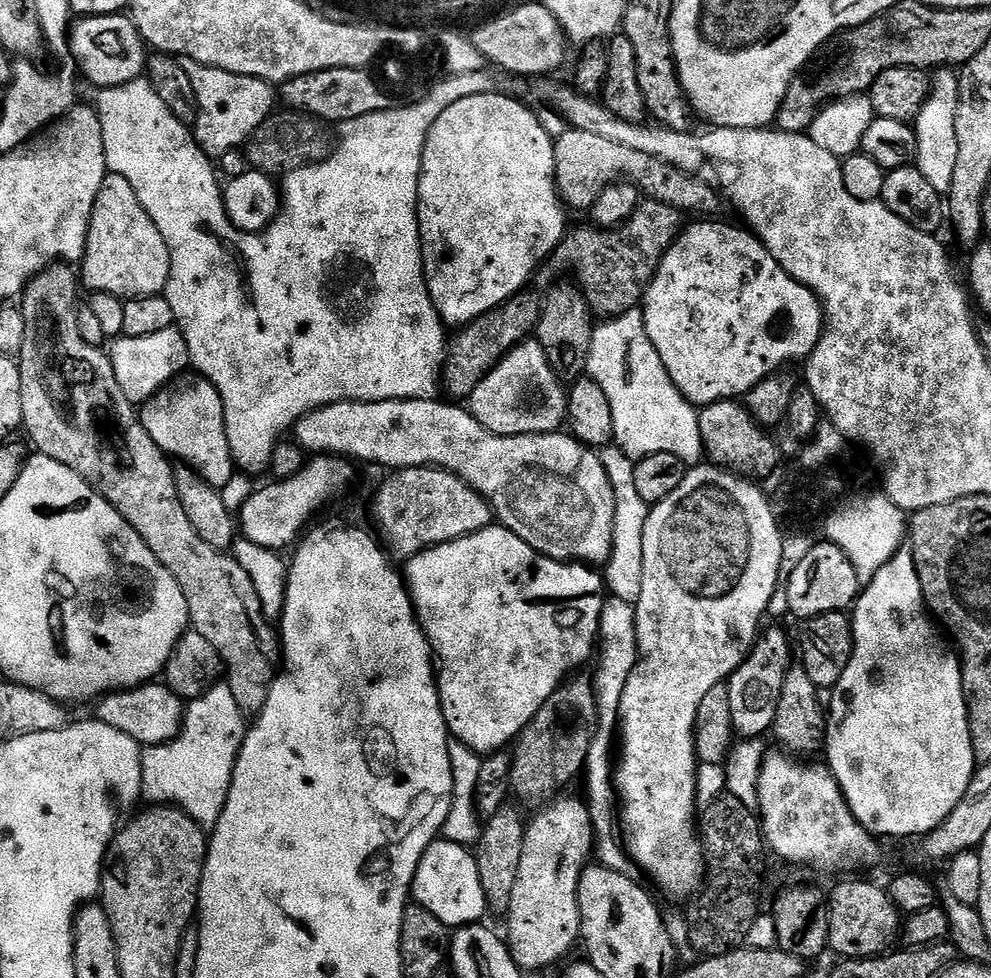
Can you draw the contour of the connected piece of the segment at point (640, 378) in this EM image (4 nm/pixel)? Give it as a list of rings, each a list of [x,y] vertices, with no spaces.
[[[632,308],[626,314],[609,319],[595,329],[592,346],[588,351],[587,375],[606,390],[610,398],[610,410],[614,410],[615,447],[620,447],[632,462],[644,460],[654,454],[674,454],[686,466],[696,466],[705,459],[704,443],[700,433],[700,418],[697,409],[674,386],[658,350],[650,342],[644,329],[644,313]]]

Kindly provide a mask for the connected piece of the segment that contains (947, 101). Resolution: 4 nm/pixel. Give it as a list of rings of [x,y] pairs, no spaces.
[[[940,70],[931,77],[932,92],[916,116],[916,159],[915,168],[925,176],[942,194],[947,194],[954,182],[954,166],[958,162],[958,98],[960,97],[960,77],[955,71]]]

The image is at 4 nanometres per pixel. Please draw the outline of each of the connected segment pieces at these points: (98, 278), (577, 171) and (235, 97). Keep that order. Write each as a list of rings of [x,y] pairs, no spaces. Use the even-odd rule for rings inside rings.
[[[111,174],[104,177],[102,190],[94,202],[82,267],[82,284],[88,287],[89,293],[105,292],[121,298],[135,298],[159,296],[167,289],[172,252],[126,178]]]
[[[569,127],[555,137],[554,143],[556,191],[569,209],[591,209],[602,190],[613,187],[625,178],[633,185],[639,186],[645,197],[674,206],[682,214],[716,212],[720,204],[722,205],[721,193],[707,179],[678,170],[653,156],[626,150],[626,146],[617,146],[615,142],[609,142],[594,134],[586,134],[586,130]]]
[[[185,56],[179,57],[178,62],[189,75],[198,98],[199,110],[192,128],[193,137],[211,159],[219,159],[227,152],[243,147],[249,137],[273,115],[276,90],[267,80],[250,75],[232,75],[229,71],[208,67]]]

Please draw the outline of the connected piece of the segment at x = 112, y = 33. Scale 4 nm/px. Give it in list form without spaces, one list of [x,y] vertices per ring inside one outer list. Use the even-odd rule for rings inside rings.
[[[127,15],[89,16],[71,25],[71,59],[77,60],[75,63],[83,79],[85,76],[90,83],[96,84],[97,89],[117,88],[120,84],[129,84],[132,80],[141,79],[146,72],[144,52],[146,53],[144,39]]]

